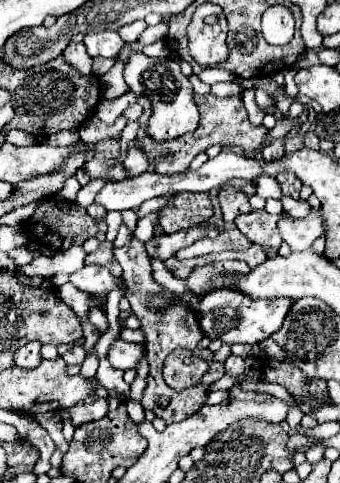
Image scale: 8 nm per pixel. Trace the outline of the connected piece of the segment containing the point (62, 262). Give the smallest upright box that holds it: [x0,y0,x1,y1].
[54,246,86,274]

